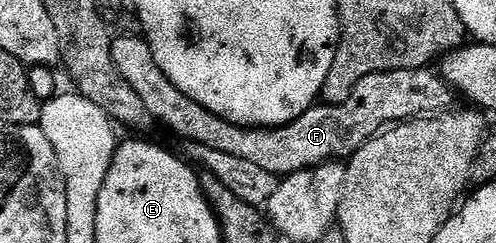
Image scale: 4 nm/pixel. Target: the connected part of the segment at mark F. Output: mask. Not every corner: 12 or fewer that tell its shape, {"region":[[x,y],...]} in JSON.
{"region":[[113,38],[157,124],[277,177],[453,110],[435,70],[375,71],[338,105],[239,127],[186,97],[148,40]]}

